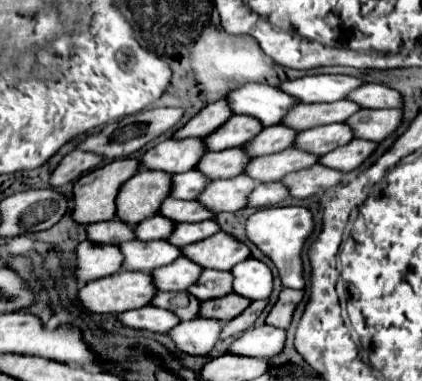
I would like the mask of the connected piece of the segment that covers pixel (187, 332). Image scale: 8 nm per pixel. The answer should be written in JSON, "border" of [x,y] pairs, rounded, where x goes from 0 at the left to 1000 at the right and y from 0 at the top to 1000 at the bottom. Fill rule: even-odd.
{"border":[[[457,837],[434,843],[424,858],[400,869],[400,885],[419,911],[448,932],[491,932],[519,900],[528,869],[528,843],[519,837]]]}

